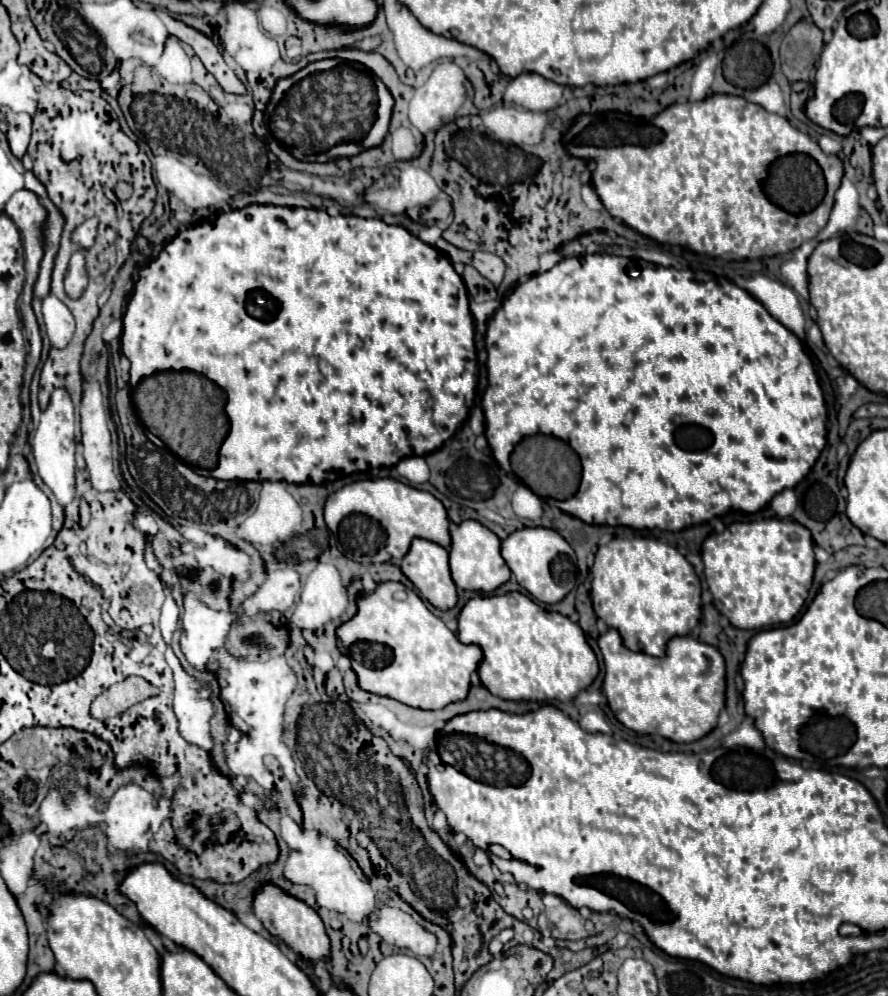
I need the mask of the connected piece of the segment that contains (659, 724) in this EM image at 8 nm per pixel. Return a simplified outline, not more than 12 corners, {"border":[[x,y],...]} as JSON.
{"border":[[600,634],[602,692],[638,734],[692,742],[724,708],[724,658],[690,636],[656,658]]}

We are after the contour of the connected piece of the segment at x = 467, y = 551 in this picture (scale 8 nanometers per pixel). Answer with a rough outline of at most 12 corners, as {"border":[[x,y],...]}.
{"border":[[476,520],[450,530],[450,572],[462,590],[510,578],[498,536]]}

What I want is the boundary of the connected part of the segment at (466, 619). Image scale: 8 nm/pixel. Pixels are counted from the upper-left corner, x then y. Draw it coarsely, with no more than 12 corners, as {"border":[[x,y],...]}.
{"border":[[522,592],[474,596],[458,640],[506,700],[562,700],[598,660],[570,618]]}

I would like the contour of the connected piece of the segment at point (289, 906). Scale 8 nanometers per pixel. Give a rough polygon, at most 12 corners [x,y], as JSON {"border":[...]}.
{"border":[[264,882],[254,914],[306,962],[328,956],[314,908]]}

